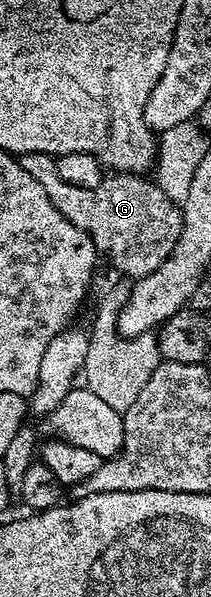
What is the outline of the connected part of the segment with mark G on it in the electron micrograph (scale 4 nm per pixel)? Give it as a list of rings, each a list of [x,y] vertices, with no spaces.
[[[24,152],[19,155],[19,165],[44,190],[50,202],[68,221],[73,222],[80,230],[88,234],[97,251],[110,258],[111,262],[124,274],[139,278],[148,275],[150,262],[144,258],[144,240],[146,232],[140,230],[142,224],[148,222],[166,222],[172,220],[174,214],[170,206],[175,201],[161,190],[153,181],[146,181],[136,174],[121,173],[105,177],[93,189],[80,188],[69,184],[60,177],[56,158],[45,152]]]

